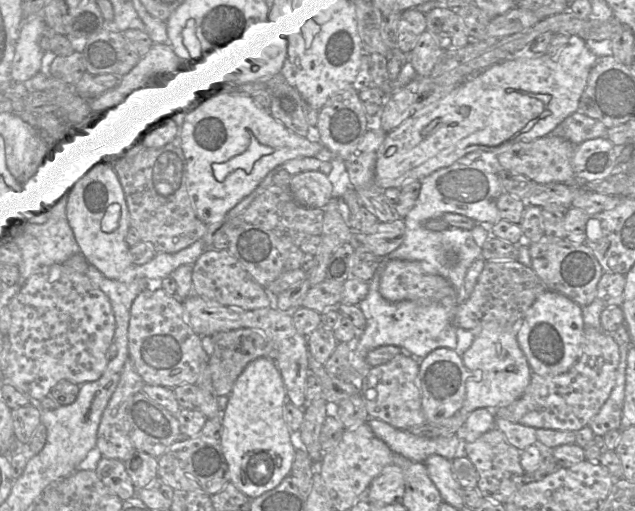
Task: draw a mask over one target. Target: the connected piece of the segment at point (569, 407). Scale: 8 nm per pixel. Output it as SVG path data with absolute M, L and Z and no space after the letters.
M584 324L584 344L578 361L565 373L542 376L532 373L524 393L514 402L494 410L496 417L534 429L578 431L588 426L611 394L619 365L619 347L606 332Z

